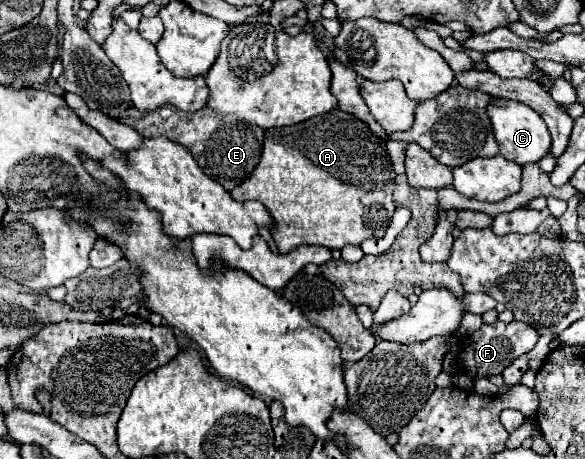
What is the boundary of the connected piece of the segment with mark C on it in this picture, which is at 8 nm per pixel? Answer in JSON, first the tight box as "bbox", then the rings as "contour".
{"bbox":[486,98,550,166],"contour":[[[494,98],[488,108],[486,114],[492,122],[492,130],[494,130],[494,138],[500,144],[500,154],[506,160],[514,160],[520,166],[528,164],[528,162],[538,162],[540,158],[544,158],[544,154],[550,148],[550,132],[546,122],[542,120],[542,116],[532,110],[530,106],[516,102],[516,100],[506,100],[506,98]]]}

